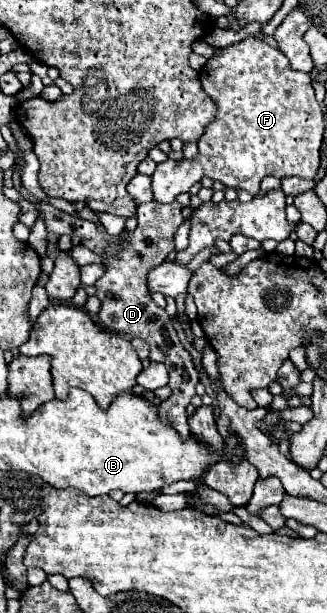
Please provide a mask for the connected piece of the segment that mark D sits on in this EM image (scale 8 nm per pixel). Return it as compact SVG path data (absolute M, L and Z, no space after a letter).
M156 201L144 203L138 209L138 227L134 231L124 231L122 235L108 235L102 223L96 221L84 221L78 217L72 217L64 211L54 209L52 205L38 203L40 215L46 219L48 233L52 235L74 235L86 245L90 251L100 255L106 265L106 273L96 281L96 297L102 301L102 309L98 313L98 321L104 329L128 335L128 337L140 337L150 345L150 361L164 363L170 375L170 389L172 397L160 403L160 417L162 421L172 421L176 425L176 431L182 437L188 437L188 417L186 417L186 405L190 405L190 399L196 395L194 387L198 383L198 371L192 365L190 353L182 347L176 329L164 309L160 309L148 293L144 293L144 273L152 269L152 265L160 265L166 255L174 249L174 233L184 223L182 217L182 205L178 201L162 205Z

